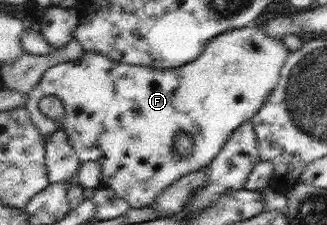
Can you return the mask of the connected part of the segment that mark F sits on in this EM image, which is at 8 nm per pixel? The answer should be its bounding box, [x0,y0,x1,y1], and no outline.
[25,24,290,208]

